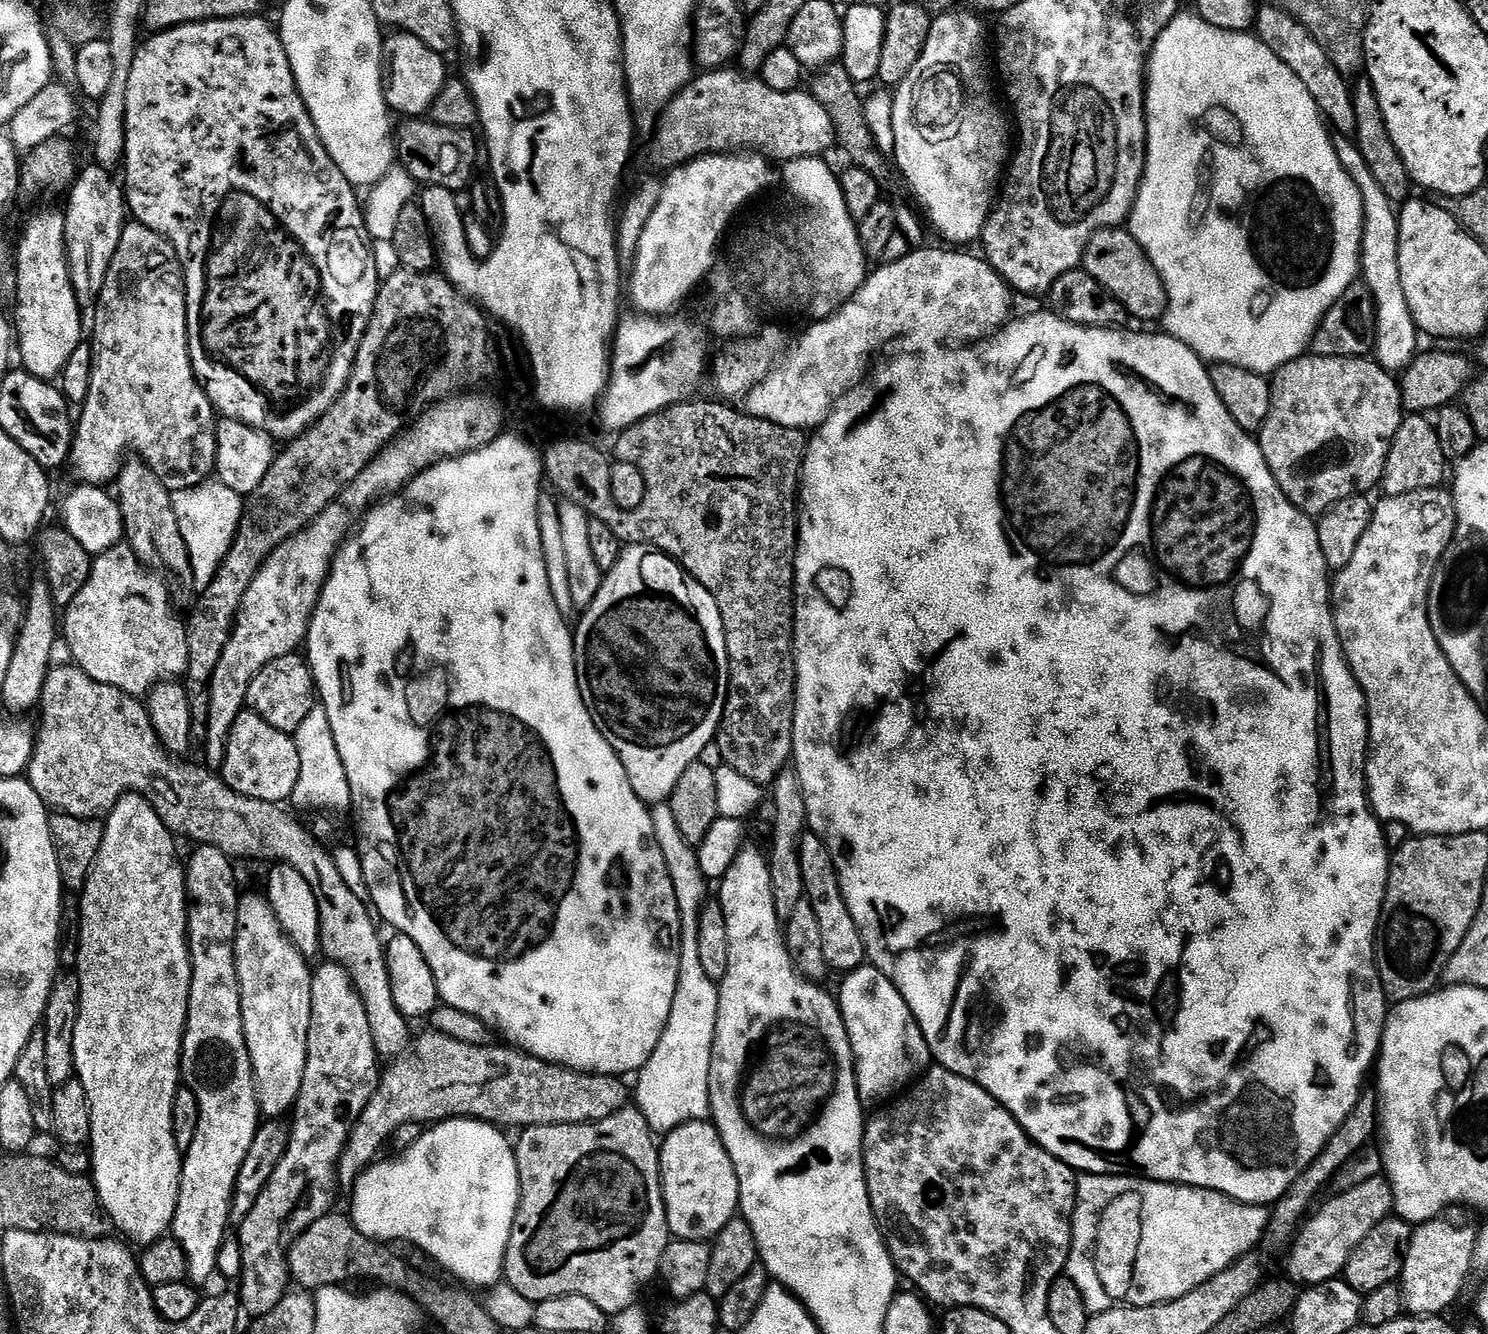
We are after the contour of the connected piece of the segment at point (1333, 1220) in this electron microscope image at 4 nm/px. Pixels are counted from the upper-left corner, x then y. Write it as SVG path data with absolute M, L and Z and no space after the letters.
M1377 1174L1318 1208L1315 1209L1316 1216L1315 1212L1309 1215L1299 1229L1287 1257L1287 1279L1297 1286L1325 1284L1328 1280L1337 1279L1347 1269L1365 1238L1393 1215L1392 1185L1383 1175Z

